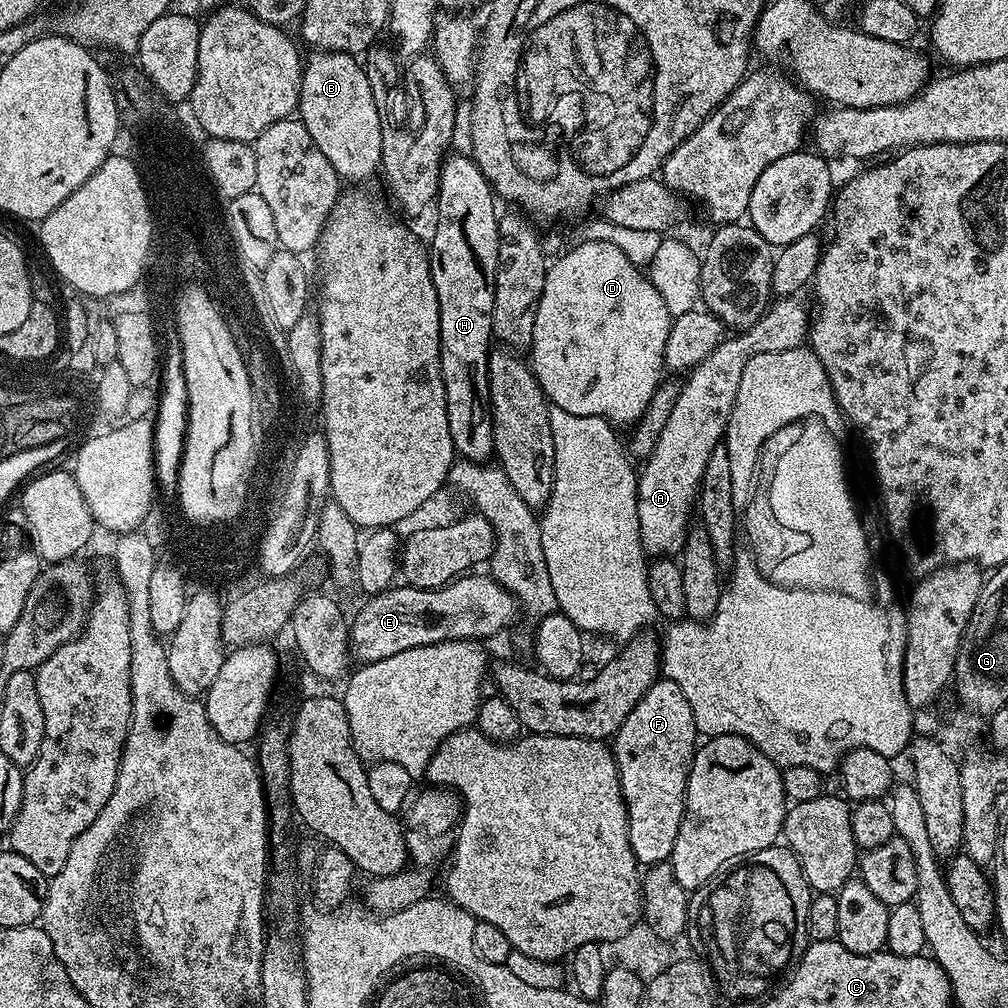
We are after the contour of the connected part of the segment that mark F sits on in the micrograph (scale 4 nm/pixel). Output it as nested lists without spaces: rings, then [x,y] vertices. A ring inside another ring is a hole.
[[[667,678],[657,679],[642,695],[634,710],[626,714],[626,722],[622,722],[610,747],[620,768],[620,785],[628,811],[630,850],[634,850],[636,863],[640,866],[665,863],[671,857],[678,830],[682,826],[684,798],[688,794],[688,771],[692,769],[698,747],[694,714],[690,714],[690,702],[686,702],[678,682],[670,682]]]

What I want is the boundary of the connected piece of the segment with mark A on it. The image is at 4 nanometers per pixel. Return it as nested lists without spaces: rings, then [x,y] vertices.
[[[796,296],[773,299],[752,326],[721,340],[714,350],[710,350],[710,354],[706,354],[706,358],[702,358],[702,362],[698,362],[687,373],[688,381],[680,384],[678,402],[674,402],[674,410],[666,422],[666,430],[662,430],[662,435],[658,437],[658,446],[654,446],[652,453],[643,461],[644,469],[639,469],[636,481],[640,544],[649,557],[672,558],[683,553],[684,539],[690,531],[688,519],[694,516],[702,474],[706,470],[710,454],[721,447],[724,431],[728,429],[728,419],[734,410],[734,398],[738,398],[738,385],[742,383],[742,370],[746,370],[746,362],[750,362],[750,358],[758,354],[778,354],[782,350],[799,348],[807,341],[809,331],[809,305],[807,308]]]

